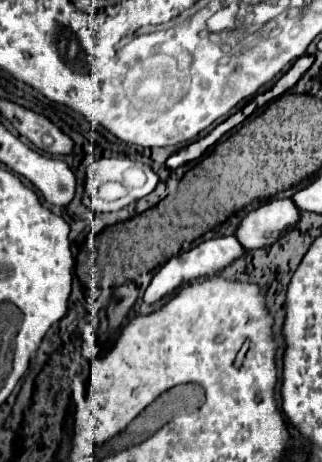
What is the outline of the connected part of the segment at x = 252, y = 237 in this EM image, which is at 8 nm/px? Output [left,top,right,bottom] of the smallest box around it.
[234,198,300,250]

